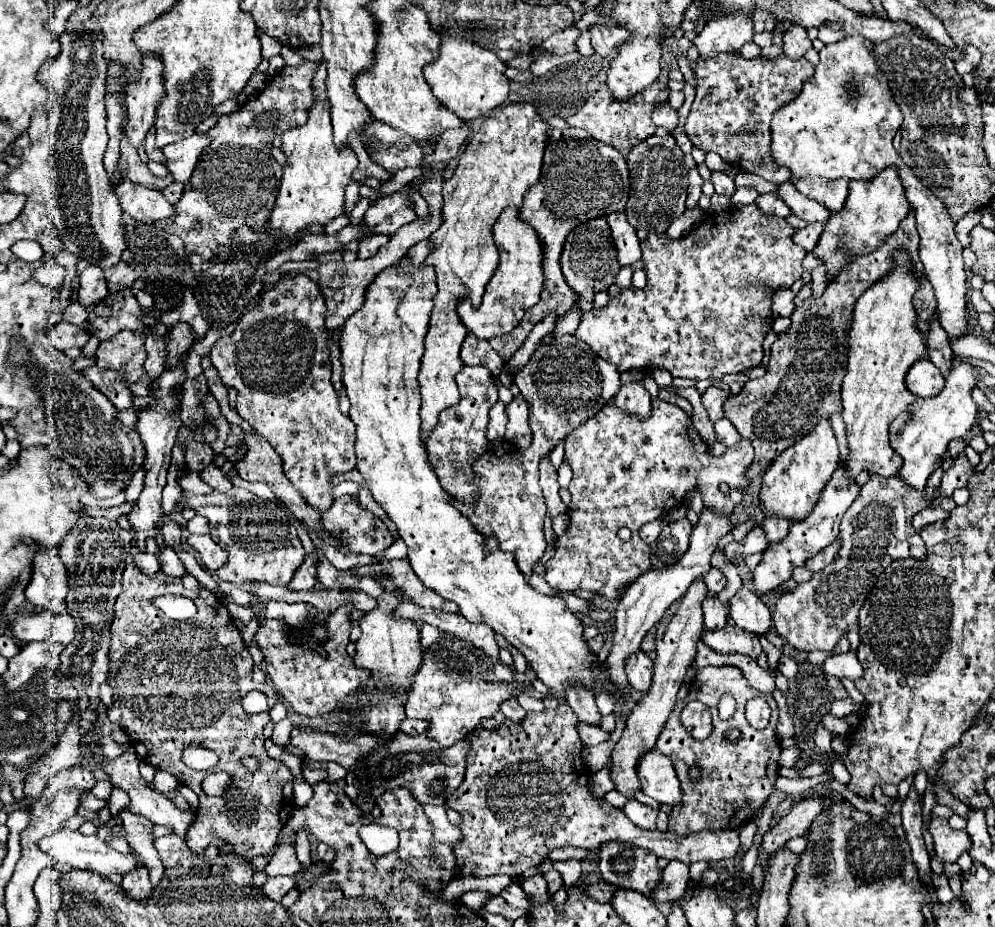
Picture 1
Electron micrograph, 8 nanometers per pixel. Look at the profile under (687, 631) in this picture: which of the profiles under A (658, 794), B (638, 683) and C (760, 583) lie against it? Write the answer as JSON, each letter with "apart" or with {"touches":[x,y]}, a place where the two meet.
{"A":{"touches":[637,762]},"B":{"touches":[651,679]},"C":"apart"}

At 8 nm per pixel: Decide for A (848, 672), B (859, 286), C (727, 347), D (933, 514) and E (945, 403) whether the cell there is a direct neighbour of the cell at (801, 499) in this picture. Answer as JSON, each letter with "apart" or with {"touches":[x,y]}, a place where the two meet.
{"A":"apart","B":{"touches":[794,443]},"C":"apart","D":"apart","E":"apart"}

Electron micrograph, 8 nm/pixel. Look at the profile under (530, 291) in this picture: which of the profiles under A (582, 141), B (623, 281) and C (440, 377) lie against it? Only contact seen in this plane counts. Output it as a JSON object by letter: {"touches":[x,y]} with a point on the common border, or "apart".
{"A":{"touches":[543,273]},"B":"apart","C":{"touches":[492,275]}}

